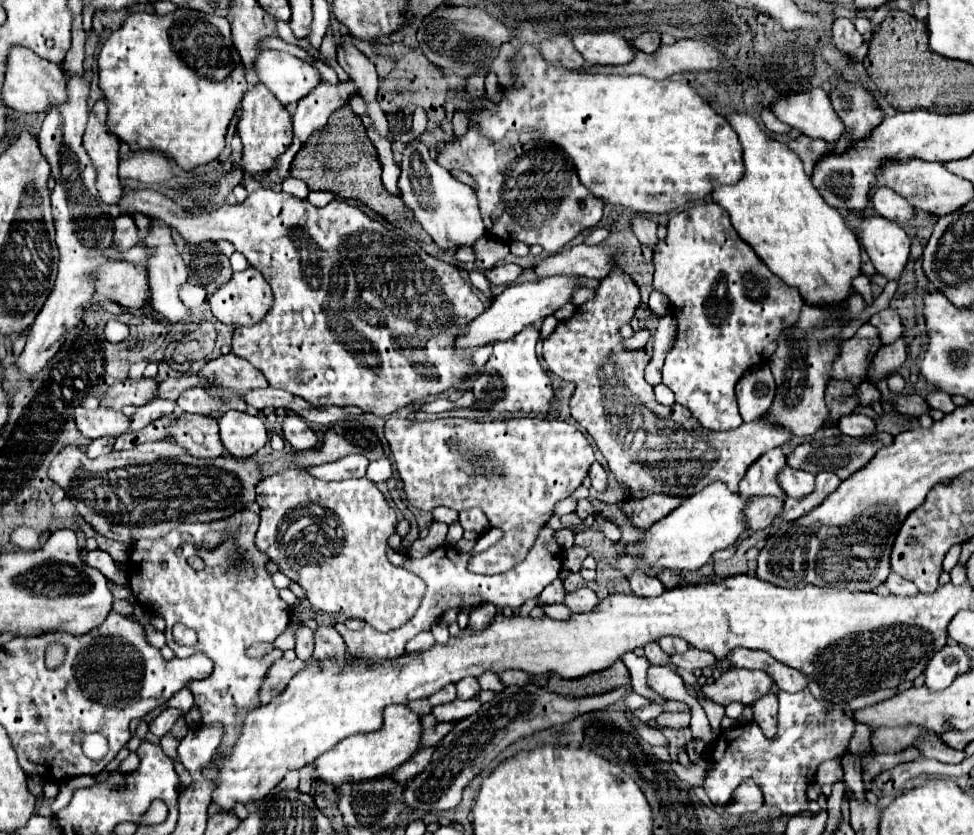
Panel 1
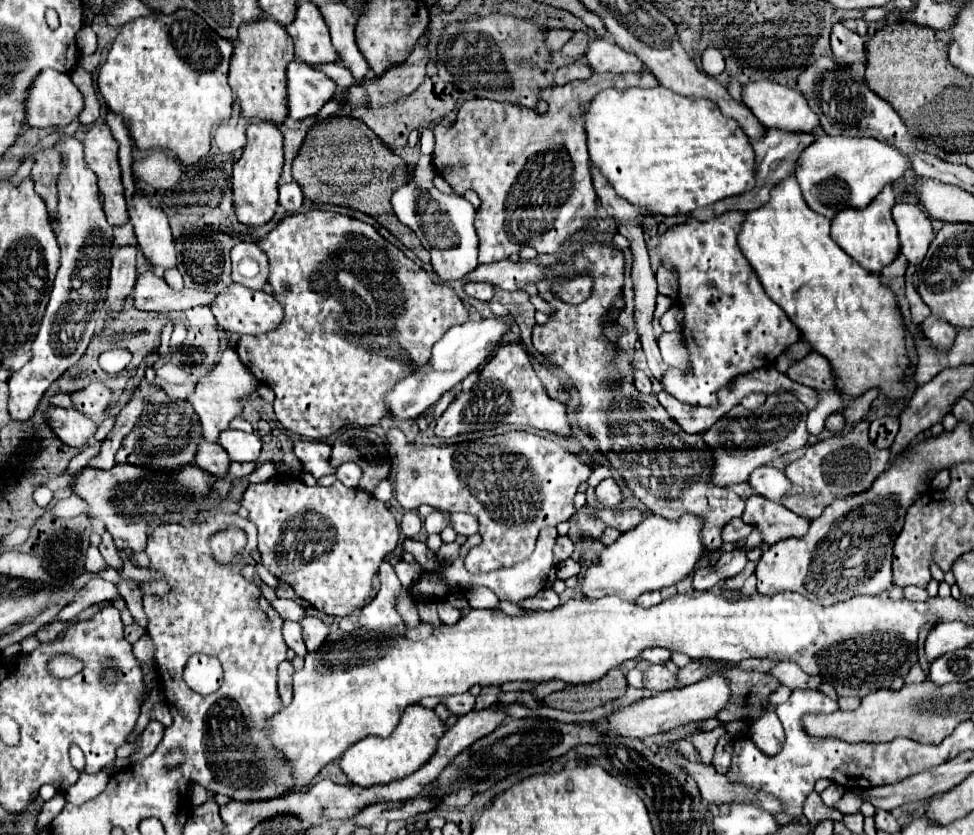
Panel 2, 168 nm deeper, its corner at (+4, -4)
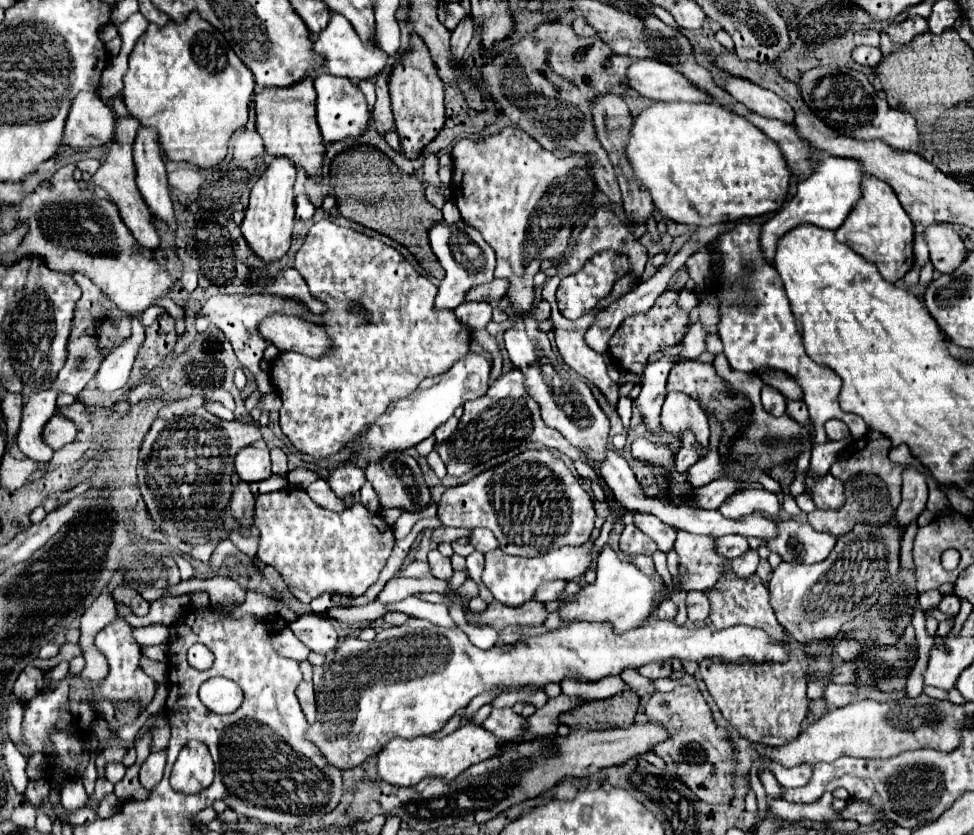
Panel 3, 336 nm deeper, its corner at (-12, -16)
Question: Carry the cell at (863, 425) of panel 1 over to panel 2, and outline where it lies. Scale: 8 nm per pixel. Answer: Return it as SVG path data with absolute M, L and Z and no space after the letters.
M838 412L838 414L830 414L828 420L826 420L826 428L828 428L830 432L834 432L834 434L840 434L840 432L846 428L844 416L842 416L840 412Z

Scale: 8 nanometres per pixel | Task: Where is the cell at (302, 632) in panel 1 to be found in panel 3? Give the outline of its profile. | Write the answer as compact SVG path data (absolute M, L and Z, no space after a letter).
M284 628L284 630L278 630L272 634L272 644L274 644L274 650L284 656L284 658L292 658L296 662L302 662L308 658L310 650L308 646L304 646L290 628Z

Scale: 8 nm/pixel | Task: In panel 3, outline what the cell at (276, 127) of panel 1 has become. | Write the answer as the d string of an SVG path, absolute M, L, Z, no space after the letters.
M274 158L250 192L250 204L240 228L250 250L264 264L280 260L290 248L292 224L294 224L294 190L292 190L294 178L296 178L296 168L290 164L290 160Z

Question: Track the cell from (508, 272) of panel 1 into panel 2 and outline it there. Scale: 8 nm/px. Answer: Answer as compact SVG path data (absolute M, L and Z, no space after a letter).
M468 282L464 290L468 296L486 300L486 302L492 300L492 296L494 296L494 284L490 284L490 282Z

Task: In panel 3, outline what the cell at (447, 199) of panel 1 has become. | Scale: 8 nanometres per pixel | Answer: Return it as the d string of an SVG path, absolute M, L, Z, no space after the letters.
M440 222L430 230L430 244L434 254L438 256L442 268L446 270L446 278L440 282L438 296L434 300L436 310L454 310L464 302L464 294L480 284L492 282L494 280L494 252L492 248L484 242L480 232L474 232L474 228L468 228L468 224L458 222L458 224L446 224Z

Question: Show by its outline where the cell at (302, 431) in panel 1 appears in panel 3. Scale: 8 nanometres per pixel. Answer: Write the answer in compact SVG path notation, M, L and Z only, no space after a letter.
M342 464L330 472L328 484L338 498L346 498L346 496L354 496L366 484L366 476L362 468L354 464Z

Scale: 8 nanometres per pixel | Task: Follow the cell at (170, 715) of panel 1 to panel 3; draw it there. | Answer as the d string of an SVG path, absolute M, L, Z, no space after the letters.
M152 752L148 756L148 760L142 764L142 768L140 768L140 784L146 790L152 790L162 780L164 764L166 764L166 752Z

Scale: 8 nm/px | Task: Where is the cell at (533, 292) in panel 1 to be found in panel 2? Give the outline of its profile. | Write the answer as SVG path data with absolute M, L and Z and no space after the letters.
M514 314L508 316L492 316L482 320L468 320L464 324L458 324L450 328L438 342L436 350L432 348L432 358L424 368L418 368L412 376L412 382L400 382L392 392L388 392L388 408L390 416L394 418L416 418L424 414L432 404L440 400L440 396L454 386L458 386L470 372L474 372L502 342L502 336L510 330L510 324L514 322Z

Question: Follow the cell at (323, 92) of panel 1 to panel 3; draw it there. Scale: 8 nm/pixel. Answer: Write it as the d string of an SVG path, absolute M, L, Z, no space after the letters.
M466 16L458 28L452 32L452 54L456 58L462 58L470 40L472 40L472 34L474 34L474 24L472 24L472 18Z

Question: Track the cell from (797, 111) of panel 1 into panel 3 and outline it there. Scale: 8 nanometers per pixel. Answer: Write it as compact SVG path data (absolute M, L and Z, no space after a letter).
M728 76L724 80L722 86L732 98L736 98L738 102L742 102L748 110L764 116L764 118L776 118L776 120L784 120L788 124L794 122L794 112L790 108L788 102L784 102L778 94L764 90L744 78L736 78L736 76Z

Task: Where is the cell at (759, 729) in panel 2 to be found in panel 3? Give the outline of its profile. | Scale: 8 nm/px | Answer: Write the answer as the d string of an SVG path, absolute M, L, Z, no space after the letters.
M774 764L774 776L784 788L800 788L810 782L812 776L812 764L800 764L796 768L782 768L780 764Z

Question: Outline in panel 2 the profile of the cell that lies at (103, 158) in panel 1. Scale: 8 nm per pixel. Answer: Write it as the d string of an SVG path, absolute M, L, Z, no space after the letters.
M94 122L84 138L84 160L98 176L98 188L104 196L104 214L112 226L128 222L124 188L120 182L118 142L106 122Z

